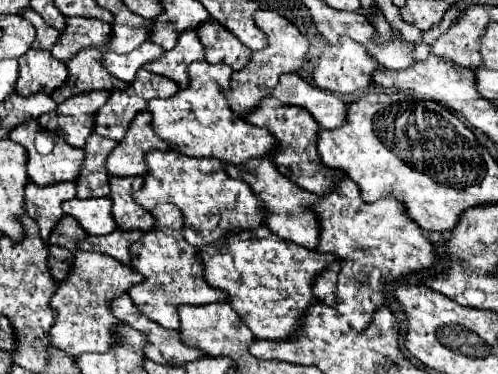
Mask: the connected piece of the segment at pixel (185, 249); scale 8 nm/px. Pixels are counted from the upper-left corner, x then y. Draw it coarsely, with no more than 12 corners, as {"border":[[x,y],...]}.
{"border":[[152,210],[154,228],[130,246],[144,280],[126,294],[164,328],[176,306],[224,300],[200,278],[180,210]]}

